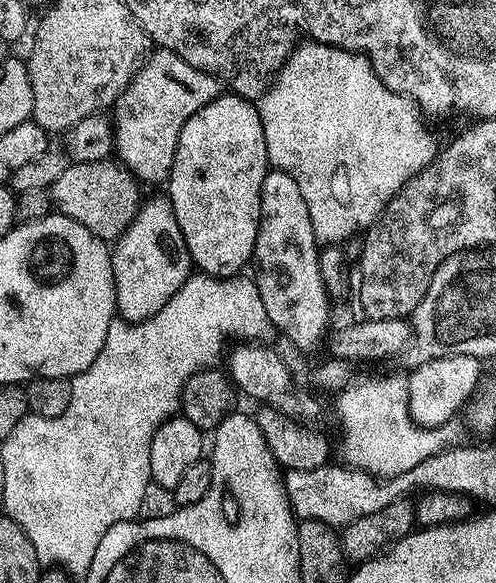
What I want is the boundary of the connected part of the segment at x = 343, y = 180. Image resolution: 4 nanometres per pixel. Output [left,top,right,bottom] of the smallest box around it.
[257,41,436,245]

